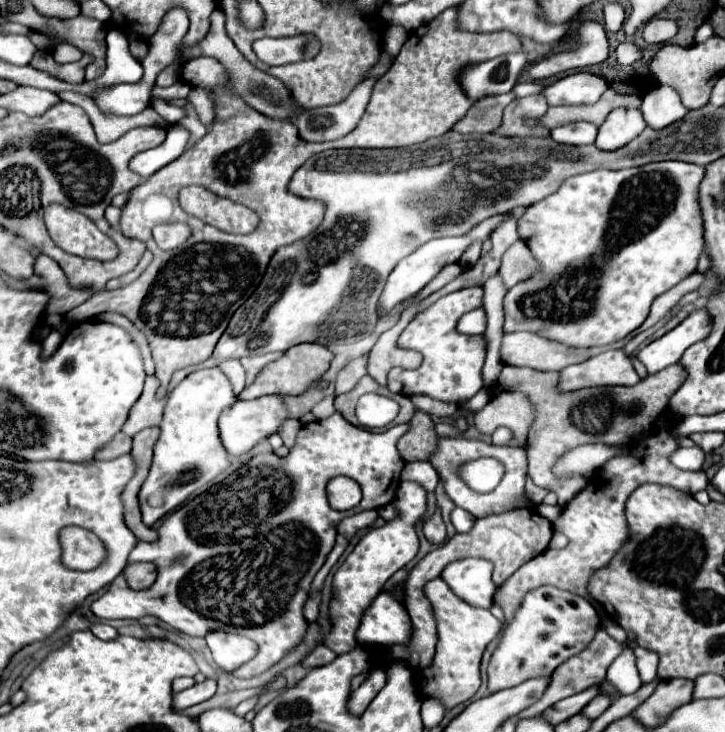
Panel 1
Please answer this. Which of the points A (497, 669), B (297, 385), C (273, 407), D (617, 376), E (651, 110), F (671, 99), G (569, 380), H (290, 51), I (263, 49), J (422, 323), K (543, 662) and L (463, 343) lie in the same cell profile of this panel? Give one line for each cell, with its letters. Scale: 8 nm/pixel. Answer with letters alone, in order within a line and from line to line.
A K
B
C
D G
E F
H I
J L

